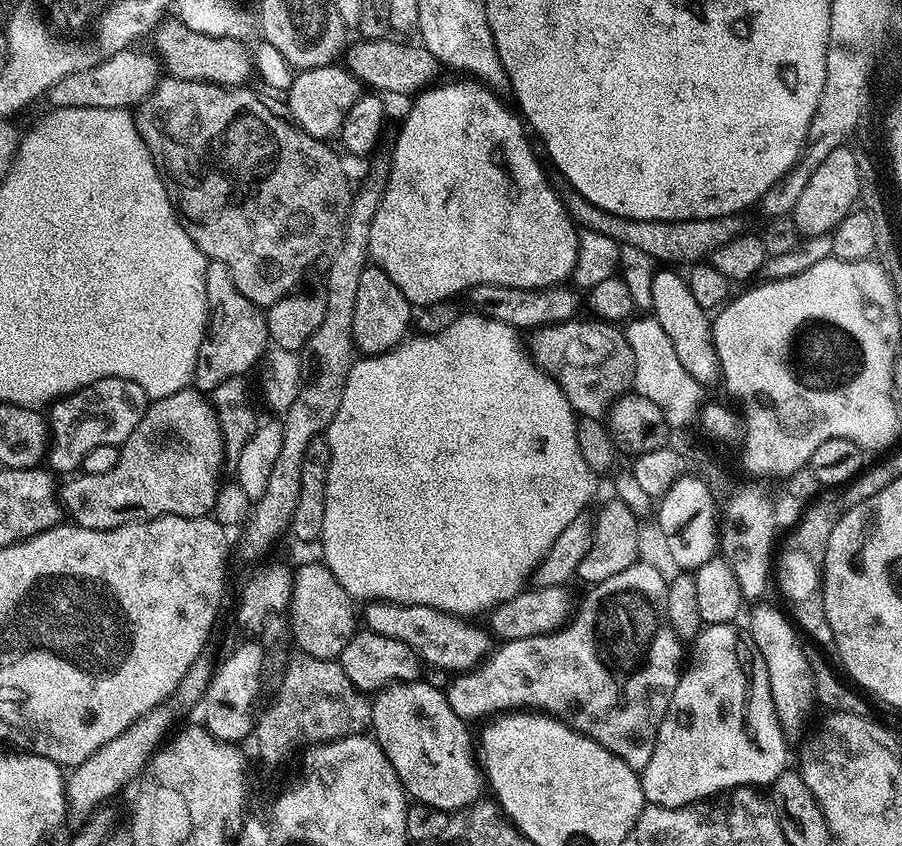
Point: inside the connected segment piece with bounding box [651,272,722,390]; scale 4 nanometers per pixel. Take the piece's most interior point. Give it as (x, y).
(687, 326)

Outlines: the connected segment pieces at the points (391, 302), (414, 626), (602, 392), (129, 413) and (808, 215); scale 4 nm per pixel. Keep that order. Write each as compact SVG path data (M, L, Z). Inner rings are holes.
M365 266L362 278L358 278L358 298L354 298L352 342L357 353L364 356L380 356L404 343L409 335L408 327L414 324L414 305L386 278L381 268Z
M387 600L363 605L362 620L367 631L377 632L398 642L406 642L425 665L445 668L451 674L463 674L479 665L489 655L489 633L475 628L467 619L421 604L389 604ZM364 608L364 612L363 612Z
M599 318L580 319L563 320L560 323L545 324L543 328L535 329L531 333L530 353L536 363L560 384L561 390L575 413L581 417L589 416L599 420L607 417L608 410L614 401L633 387L637 372L634 360L637 358L638 352L630 350L632 340L628 336L624 337L616 329L619 327L615 323Z
M113 376L98 378L98 382L90 382L69 396L61 396L51 405L52 413L49 411L46 416L50 429L47 467L56 474L75 473L82 458L86 458L94 446L124 444L134 431L134 426L142 422L142 414L146 414L149 403L138 382Z
M848 146L830 150L818 170L810 174L806 188L798 197L798 202L791 210L791 218L801 237L827 236L839 224L841 218L857 207L860 198L858 165L855 162L855 151Z

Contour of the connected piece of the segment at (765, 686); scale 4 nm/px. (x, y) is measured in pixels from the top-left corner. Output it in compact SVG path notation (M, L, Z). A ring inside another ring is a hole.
M735 623L731 624L709 624L700 629L700 635L696 637L692 648L692 661L687 661L686 667L681 671L680 681L672 695L672 701L668 707L668 713L664 715L664 720L658 730L658 738L654 746L654 754L650 754L650 762L639 773L640 785L644 791L644 798L648 804L657 804L667 808L681 808L687 804L697 804L700 800L715 797L717 794L727 793L733 788L743 788L745 786L770 786L789 767L788 764L788 744L784 741L786 737L785 729L780 726L780 719L776 716L774 698L770 690L770 678L766 670L766 662L762 654L756 649L755 644L743 631L736 629Z

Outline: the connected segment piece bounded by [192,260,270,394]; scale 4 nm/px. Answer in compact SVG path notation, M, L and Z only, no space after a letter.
M208 261L206 298L208 299L208 327L204 329L204 337L198 350L192 384L196 391L211 394L219 384L226 382L226 378L244 376L252 367L255 369L261 363L265 353L269 351L270 341L265 309L250 302L250 298L246 298L246 294L242 294L242 290L234 286L234 278L230 278L230 270L226 270L226 262Z

